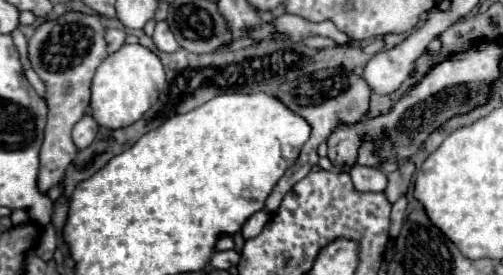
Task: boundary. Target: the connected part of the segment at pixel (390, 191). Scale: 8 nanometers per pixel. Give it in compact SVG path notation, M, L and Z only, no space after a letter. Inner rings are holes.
M410 161L402 163L396 171L388 173L388 187L384 189L384 195L390 203L396 203L406 193L412 181L412 173L414 173L414 165Z

